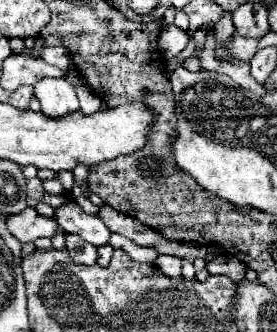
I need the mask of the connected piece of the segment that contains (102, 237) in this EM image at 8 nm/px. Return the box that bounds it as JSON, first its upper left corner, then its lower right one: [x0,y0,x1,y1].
[55,202,109,246]

